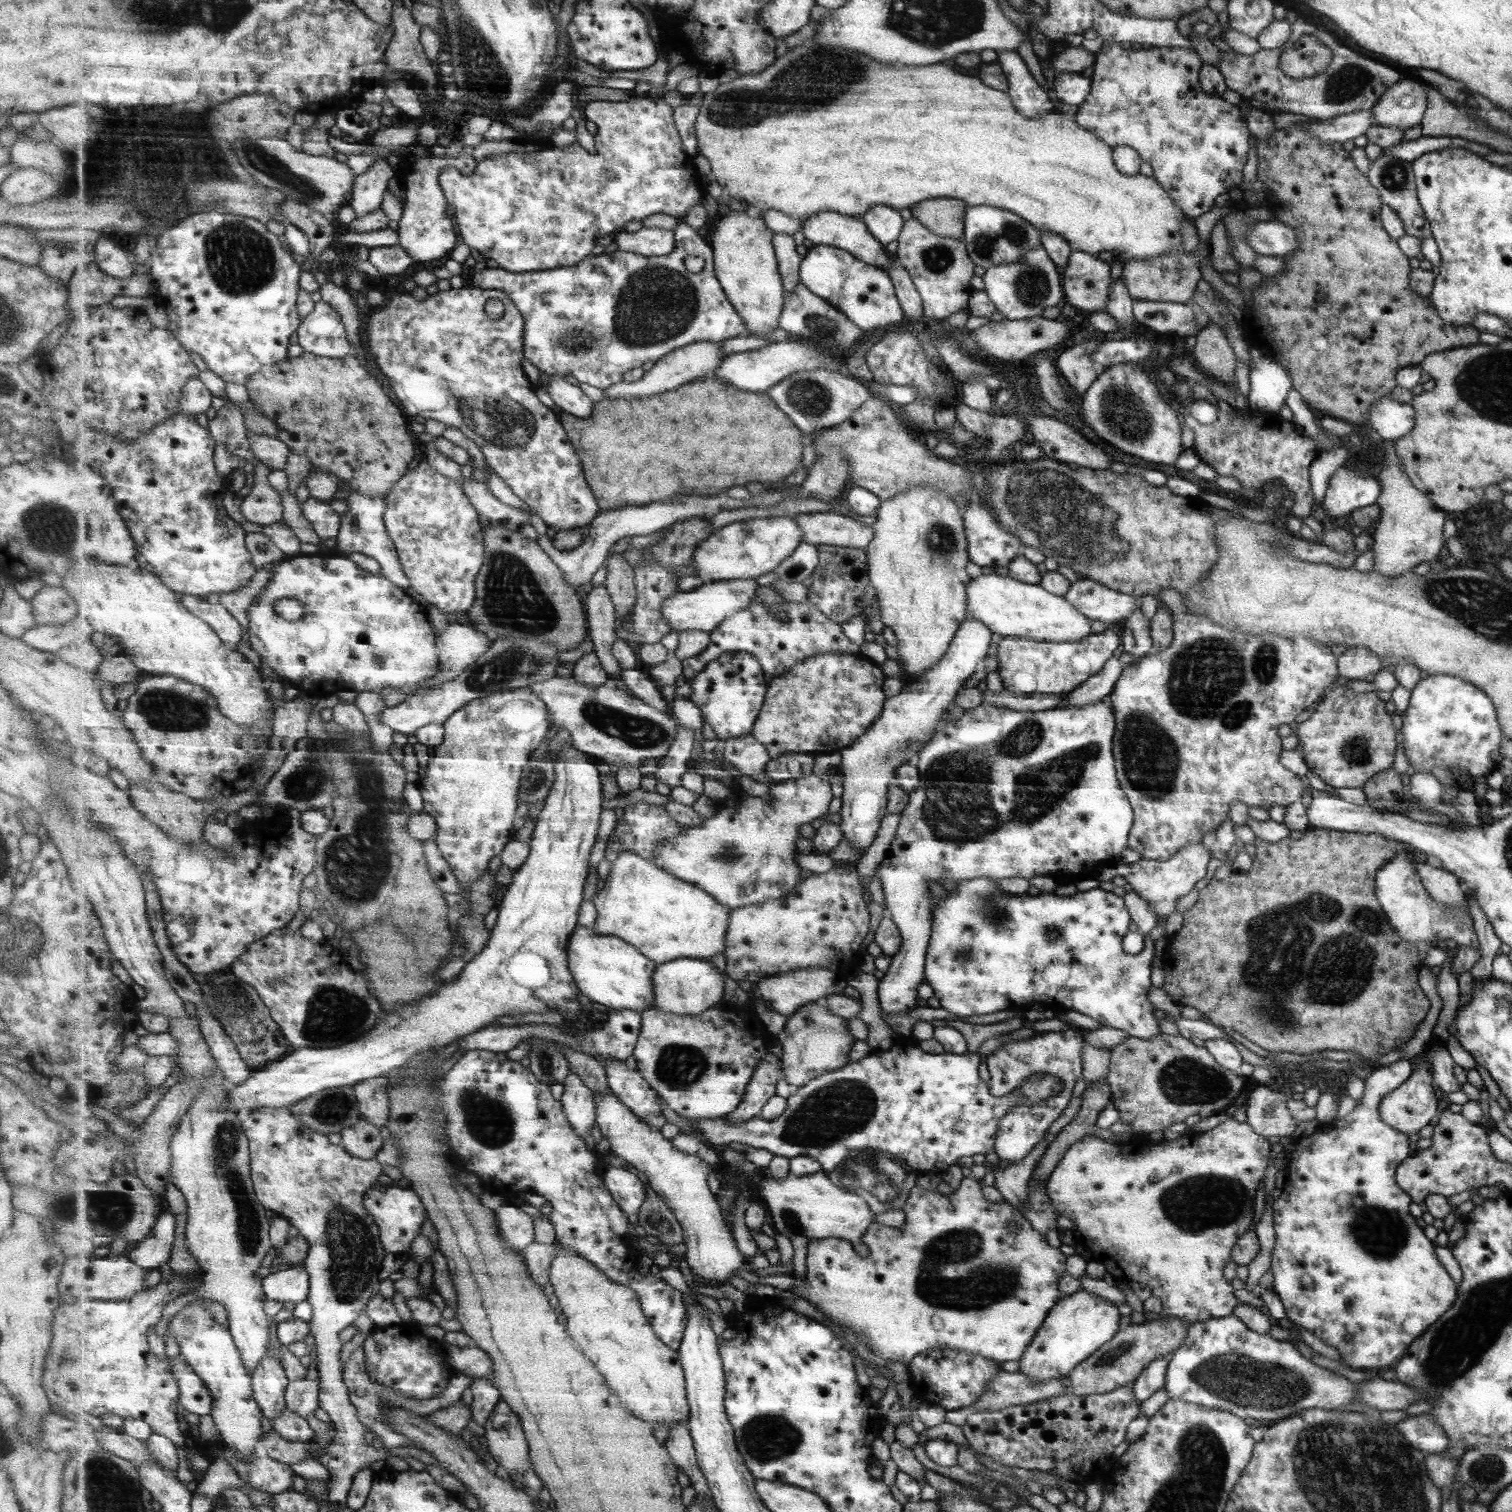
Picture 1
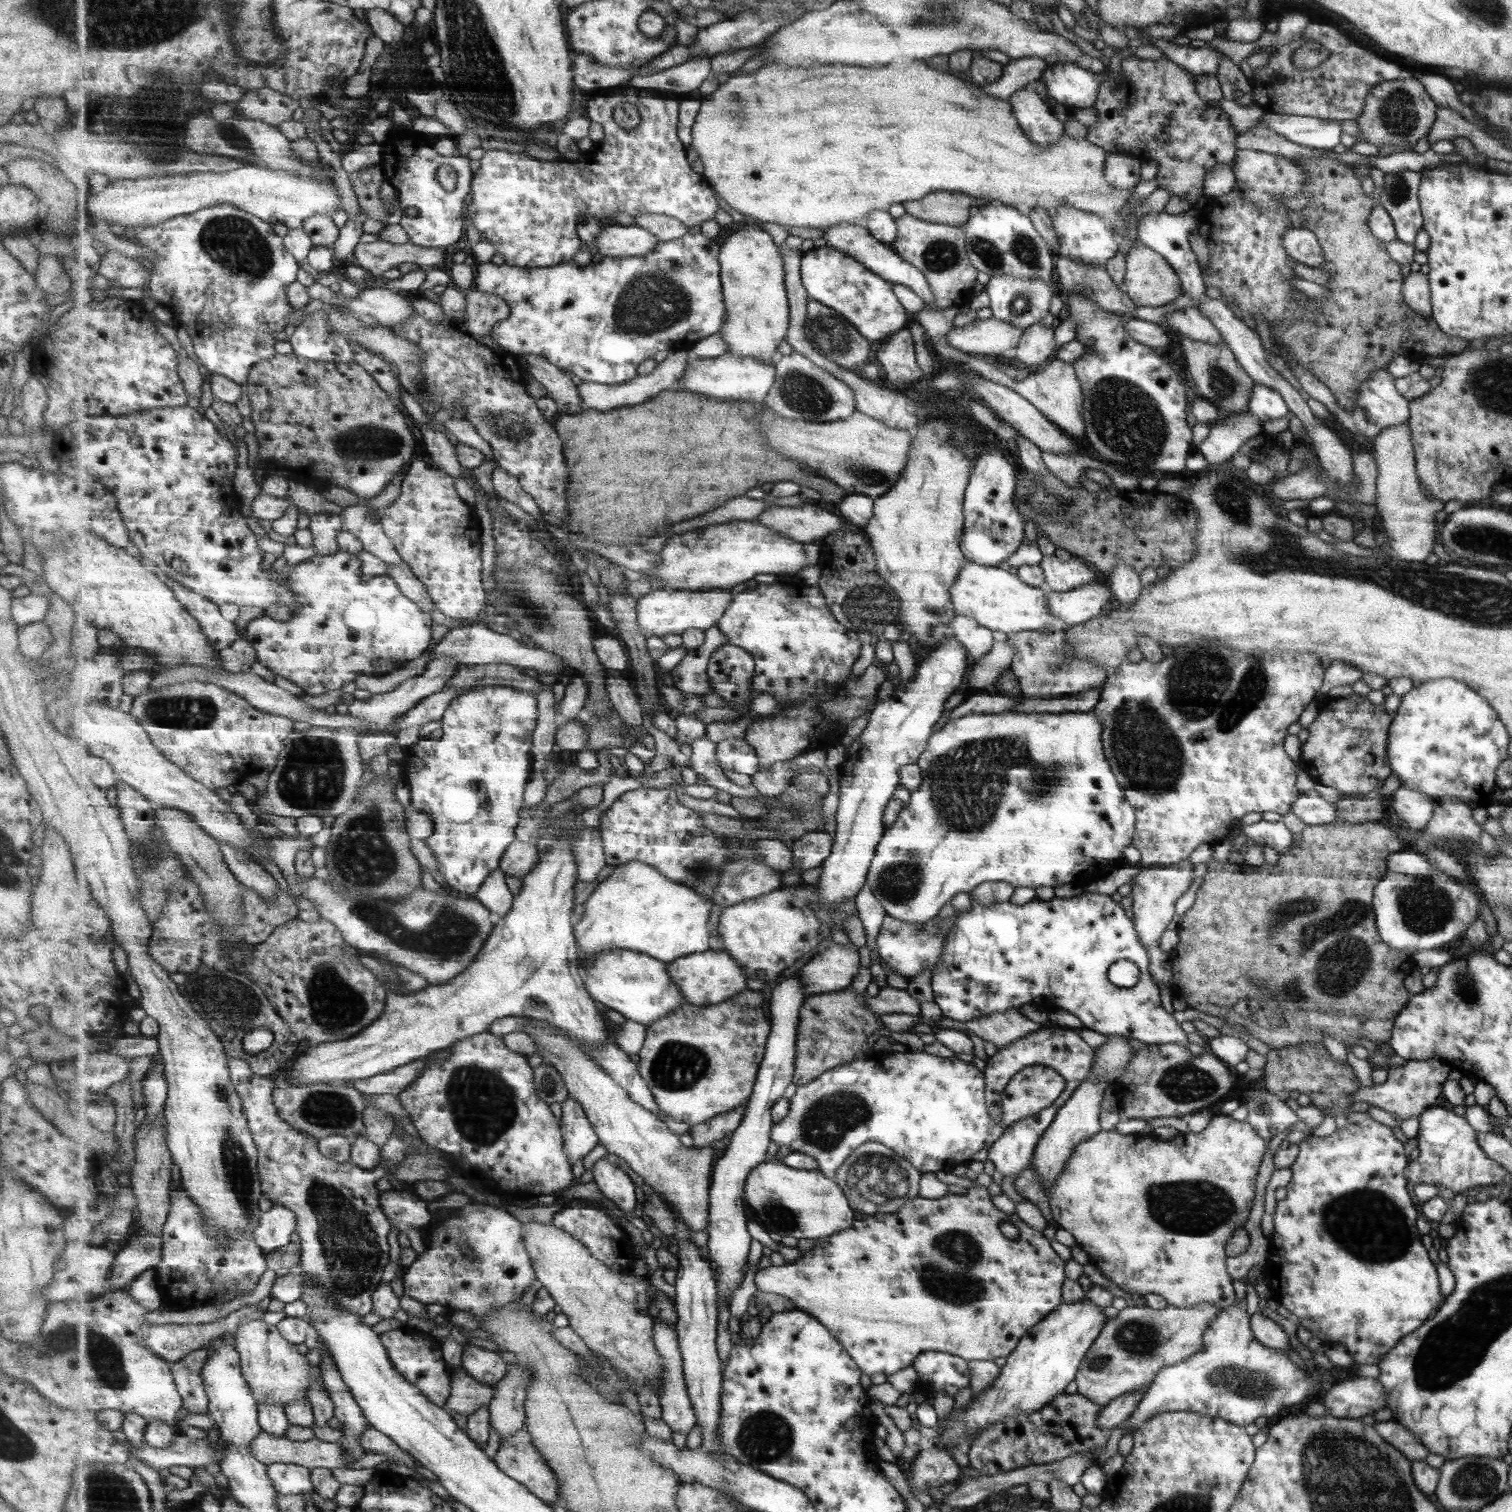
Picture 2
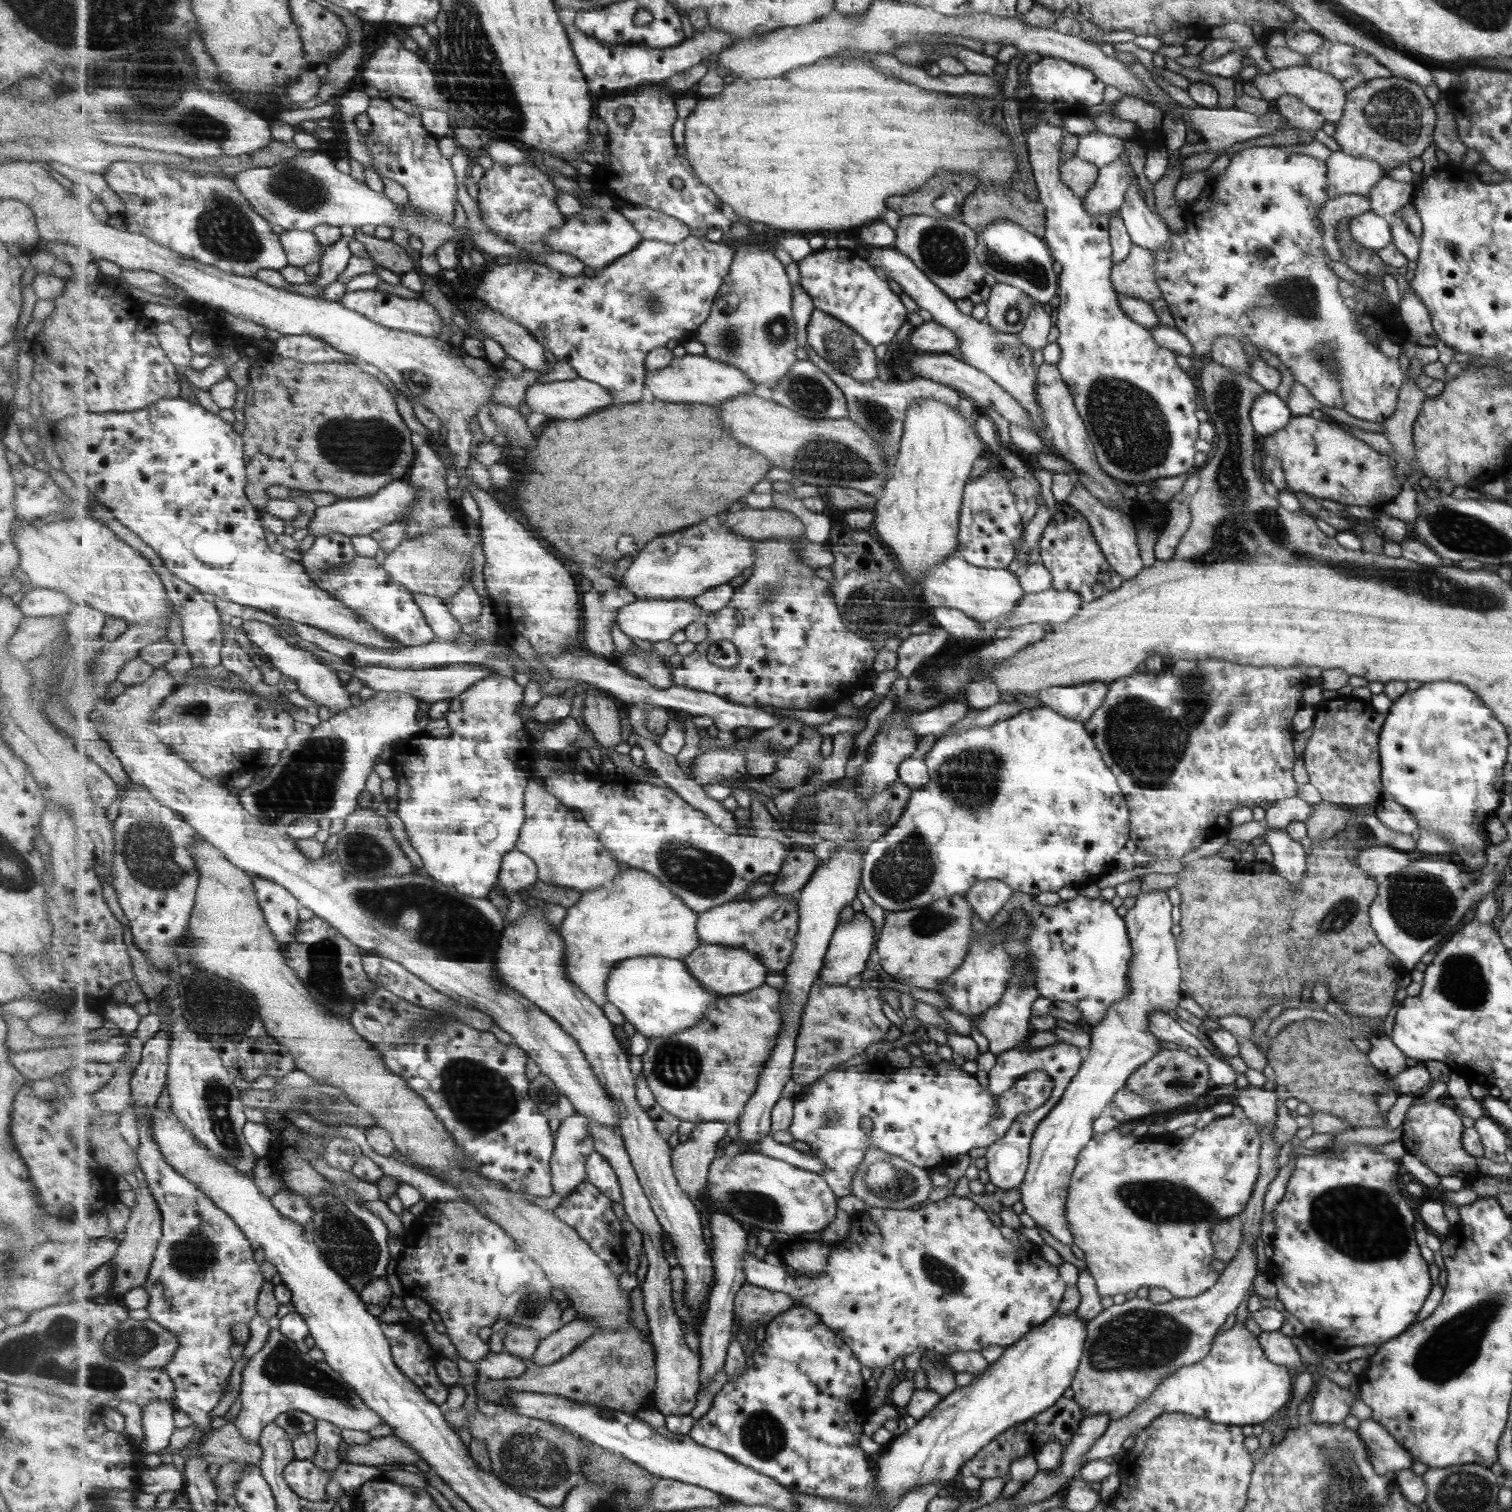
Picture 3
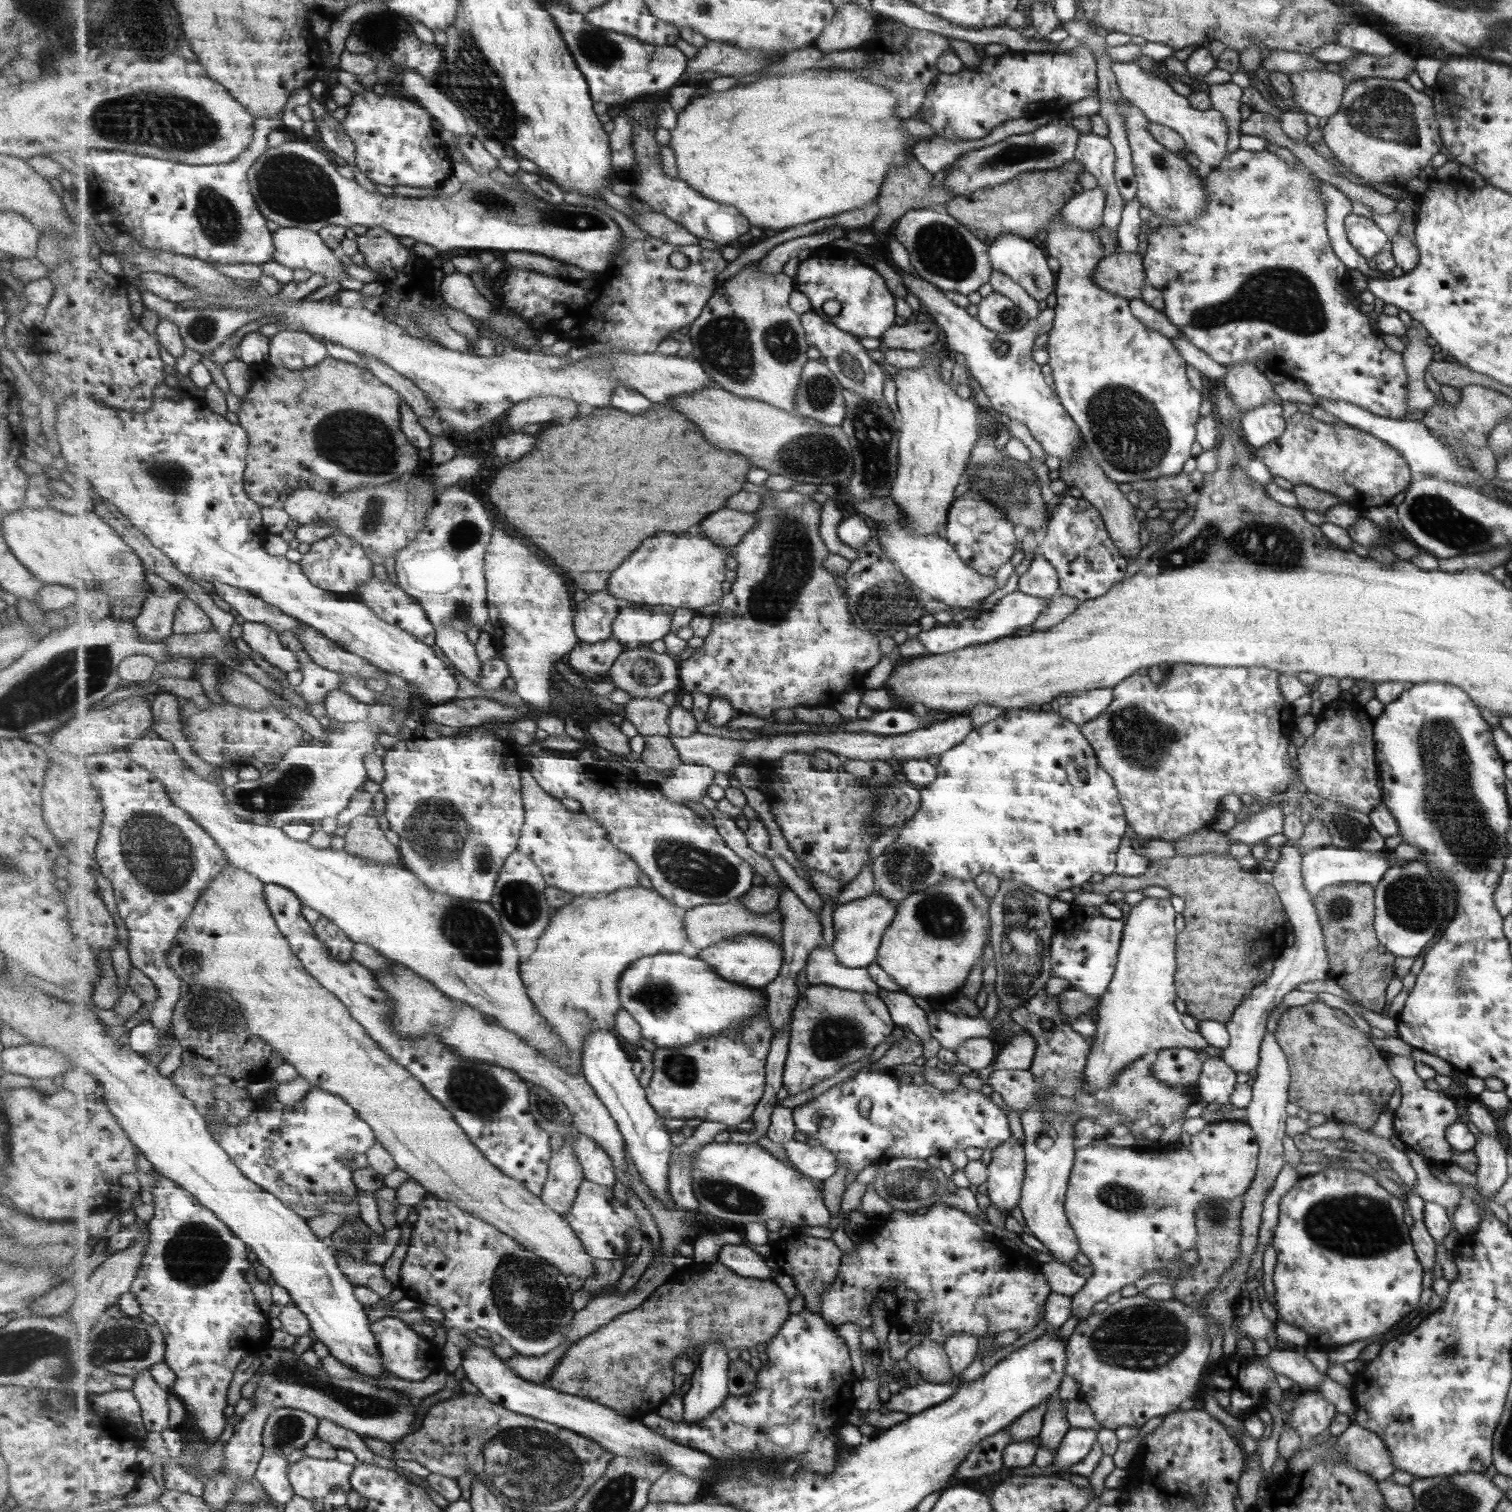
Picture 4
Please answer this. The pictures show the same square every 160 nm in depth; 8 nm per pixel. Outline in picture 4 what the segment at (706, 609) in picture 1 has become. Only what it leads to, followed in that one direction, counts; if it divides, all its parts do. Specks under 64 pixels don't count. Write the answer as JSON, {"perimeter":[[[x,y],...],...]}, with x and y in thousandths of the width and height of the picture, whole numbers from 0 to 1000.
{"perimeter":[[[412,399],[405,412],[405,421],[418,428],[438,424],[444,418],[445,403],[439,400]]]}

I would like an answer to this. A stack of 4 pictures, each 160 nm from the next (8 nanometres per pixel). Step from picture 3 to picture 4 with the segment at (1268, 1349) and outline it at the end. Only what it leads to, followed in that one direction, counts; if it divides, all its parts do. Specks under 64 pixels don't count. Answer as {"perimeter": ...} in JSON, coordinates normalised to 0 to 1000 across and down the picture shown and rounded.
{"perimeter":[[[842,890],[836,897],[843,909],[849,909],[856,915],[856,921],[872,918],[876,910],[862,897],[856,894]]]}

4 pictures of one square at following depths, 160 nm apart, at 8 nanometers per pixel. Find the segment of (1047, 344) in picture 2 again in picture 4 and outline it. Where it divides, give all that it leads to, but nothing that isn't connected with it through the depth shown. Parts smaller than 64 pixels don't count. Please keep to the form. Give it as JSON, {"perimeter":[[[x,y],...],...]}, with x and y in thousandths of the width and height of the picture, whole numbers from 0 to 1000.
{"perimeter":[[[656,177],[654,188],[657,194],[661,194],[662,196],[665,196],[667,198],[669,198],[673,204],[678,206],[678,209],[681,212],[688,206],[687,204],[687,200],[681,196],[675,189],[670,185],[665,183],[661,178],[658,179]]]}

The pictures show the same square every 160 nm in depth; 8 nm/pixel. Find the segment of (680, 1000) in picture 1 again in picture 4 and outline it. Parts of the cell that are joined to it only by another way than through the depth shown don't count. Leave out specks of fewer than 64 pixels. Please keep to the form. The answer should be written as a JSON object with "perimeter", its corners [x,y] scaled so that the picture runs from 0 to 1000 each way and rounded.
{"perimeter":[[[493,617],[477,622],[473,626],[464,628],[462,632],[468,636],[475,646],[477,645],[485,651],[489,651],[497,654],[507,653],[517,644],[519,639],[517,626],[513,622],[501,617]]]}

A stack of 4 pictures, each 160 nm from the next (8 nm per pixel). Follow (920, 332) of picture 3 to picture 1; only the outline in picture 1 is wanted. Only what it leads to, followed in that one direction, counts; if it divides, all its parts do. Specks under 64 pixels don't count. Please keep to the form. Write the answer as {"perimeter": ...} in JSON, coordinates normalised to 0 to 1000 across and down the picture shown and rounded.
{"perimeter":[[[682,210],[680,211],[662,211],[661,212],[654,212],[651,215],[644,217],[642,224],[654,235],[658,235],[659,238],[676,238],[683,235],[687,231],[692,231],[696,228],[706,224],[706,216],[703,213],[690,210]]]}

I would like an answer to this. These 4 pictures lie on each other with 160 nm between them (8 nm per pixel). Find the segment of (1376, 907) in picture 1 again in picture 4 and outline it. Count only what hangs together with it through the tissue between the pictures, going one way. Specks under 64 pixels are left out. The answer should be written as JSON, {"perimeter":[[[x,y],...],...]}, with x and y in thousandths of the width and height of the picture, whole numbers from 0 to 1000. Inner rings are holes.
{"perimeter":[[[796,563],[790,565],[776,565],[774,567],[763,568],[760,569],[759,575],[755,579],[746,580],[737,578],[737,577],[731,579],[728,583],[723,583],[720,582],[719,584],[716,584],[714,590],[724,590],[724,591],[728,591],[728,593],[733,592],[735,589],[741,589],[741,590],[747,590],[749,589],[755,589],[758,586],[768,586],[771,589],[773,589],[776,593],[780,593],[783,596],[783,601],[781,604],[781,606],[783,608],[783,614],[781,616],[778,617],[778,621],[776,622],[777,627],[777,636],[778,642],[776,644],[776,649],[778,653],[778,657],[780,661],[782,661],[785,671],[790,673],[790,675],[800,675],[808,677],[810,677],[815,671],[815,669],[819,664],[819,661],[823,655],[827,655],[829,653],[827,649],[829,647],[834,647],[832,646],[834,640],[834,637],[838,634],[843,634],[846,632],[847,628],[849,627],[850,618],[852,618],[850,612],[853,611],[851,605],[850,605],[848,598],[847,597],[846,593],[844,592],[844,588],[841,585],[834,585],[831,583],[829,579],[827,579],[826,577],[822,577],[821,573],[818,571],[818,569],[815,569],[815,567],[813,564],[804,565],[802,563]],[[900,584],[900,586],[887,586],[886,585],[878,586],[869,594],[868,599],[871,604],[871,611],[874,612],[879,637],[878,647],[884,649],[888,655],[890,655],[903,668],[912,671],[912,668],[916,664],[916,653],[919,648],[922,646],[921,640],[923,632],[911,622],[909,612],[907,612],[909,608],[908,587],[903,584]]]}

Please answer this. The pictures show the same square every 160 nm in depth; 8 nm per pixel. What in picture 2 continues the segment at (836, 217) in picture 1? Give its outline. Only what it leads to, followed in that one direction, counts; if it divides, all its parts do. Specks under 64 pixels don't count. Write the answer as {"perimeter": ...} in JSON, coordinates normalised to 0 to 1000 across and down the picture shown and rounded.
{"perimeter":[[[560,147],[554,150],[551,149],[548,151],[546,151],[546,157],[544,157],[546,159],[547,161],[556,165],[564,171],[569,173],[569,175],[571,175],[573,177],[579,180],[580,183],[584,183],[590,188],[597,188],[603,191],[604,194],[610,199],[612,203],[615,205],[618,205],[618,202],[617,202],[616,191],[614,190],[611,181],[605,175],[601,175],[601,173],[598,173],[589,161],[583,161],[580,157],[577,157],[577,155],[575,153],[575,151],[572,150],[571,147],[567,149]]]}

